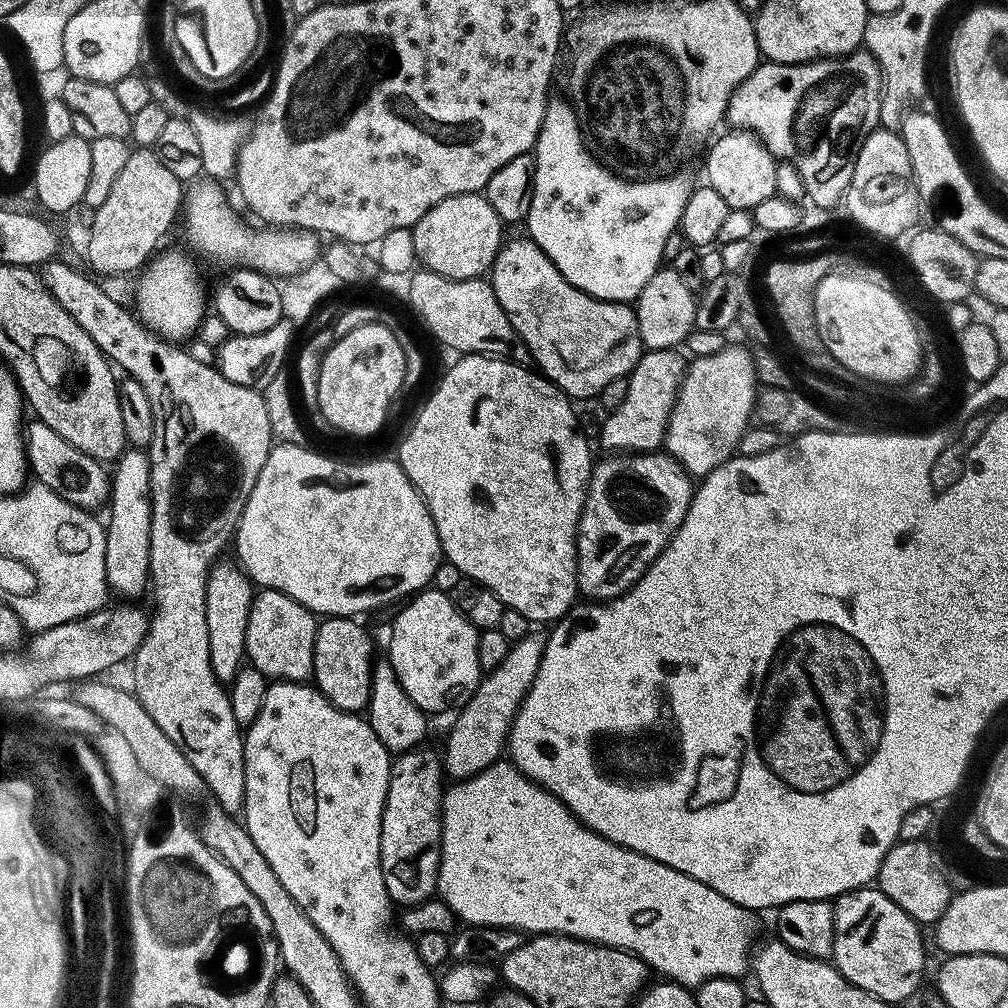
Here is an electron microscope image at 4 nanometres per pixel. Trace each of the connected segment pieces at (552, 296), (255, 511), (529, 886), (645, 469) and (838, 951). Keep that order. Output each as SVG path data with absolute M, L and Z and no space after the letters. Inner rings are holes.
M508 238L501 243L500 253L494 258L490 269L490 283L494 294L498 294L498 302L502 302L502 310L506 310L506 314L516 331L519 343L528 349L528 355L533 361L536 359L537 365L535 364L535 367L539 369L553 386L560 389L569 398L577 398L576 396L599 397L601 390L606 386L610 386L610 382L614 382L614 378L627 376L632 371L632 367L638 362L641 352L645 351L642 338L638 334L638 318L636 317L635 307L631 303L619 300L599 300L582 290L578 290L573 284L566 282L566 278L562 278L558 266L554 266L554 262L550 262L550 258L546 258L546 254L536 243L530 238L523 239L511 240L511 238Z
M277 443L270 455L266 458L266 466L262 466L262 474L258 474L258 482L254 482L254 490L250 490L250 498L244 507L244 513L240 519L240 524L236 527L234 537L234 548L236 544L236 556L245 575L252 581L253 585L261 589L273 588L290 598L294 598L302 606L306 606L312 612L321 617L329 616L350 616L359 617L359 612L372 612L375 608L384 608L387 604L392 604L395 600L403 601L413 594L427 589L432 580L432 575L436 572L436 567L442 564L442 553L440 550L440 539L436 533L436 527L429 512L424 518L402 518L394 510L380 510L378 506L386 502L394 494L415 494L416 487L410 482L410 478L405 472L394 474L394 466L397 461L392 458L387 460L368 460L365 464L343 464L340 460L335 460L332 456L323 456L320 452L311 452L304 448L303 443L285 444Z
M497 762L489 766L485 772L480 772L477 776L472 776L468 780L462 780L451 785L444 794L444 803L442 805L442 823L444 825L444 833L440 839L440 877L436 883L438 889L439 899L443 900L444 905L451 910L453 916L457 921L463 922L465 925L474 928L511 928L514 932L523 932L525 934L551 934L553 936L573 936L579 940L589 940L592 944L605 944L611 948L621 948L627 952L633 952L640 960L644 960L648 963L649 969L661 972L661 977L667 978L673 984L682 984L689 990L695 990L699 988L702 982L706 982L710 978L718 978L719 976L730 976L733 978L743 977L743 972L746 973L750 968L750 957L754 952L754 943L752 939L756 936L756 920L754 917L753 909L744 908L740 904L730 902L730 898L726 898L722 894L718 894L718 890L714 890L710 886L706 886L702 882L698 882L694 878L690 878L686 874L682 874L678 870L674 870L670 866L666 866L662 862L654 862L654 858L646 858L642 854L638 854L634 850L629 848L623 848L618 846L614 842L610 842L606 838L602 838L597 832L591 832L589 828L584 827L583 824L577 820L576 816L570 811L565 804L556 797L553 792L548 791L547 788L542 788L538 784L534 784L529 776L523 776L516 765L511 762Z
M663 451L608 454L605 457L592 465L588 496L584 499L580 524L576 528L576 586L579 595L592 602L607 602L623 596L639 582L686 518L694 491L693 477L673 456Z
M865 886L855 888L834 900L834 950L830 957L831 963L854 986L866 990L872 996L882 998L894 1006L900 1006L920 988L924 980L924 940L920 937L921 925L902 910L879 887Z

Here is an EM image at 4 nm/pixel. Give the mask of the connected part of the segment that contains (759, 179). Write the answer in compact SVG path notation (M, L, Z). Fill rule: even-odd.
M755 131L728 132L721 140L711 141L712 149L708 152L708 161L704 168L708 171L707 187L718 190L726 198L729 209L743 208L750 210L758 202L776 195L776 169L778 161L768 152L768 145L756 137Z

